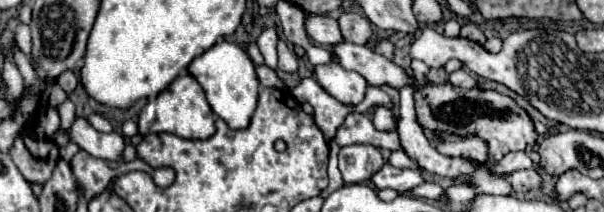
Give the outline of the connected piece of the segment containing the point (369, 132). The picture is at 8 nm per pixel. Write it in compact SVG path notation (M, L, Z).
M349 113L345 117L343 125L337 129L335 143L341 145L341 147L355 145L355 143L367 143L367 145L373 145L373 147L389 149L389 151L401 149L397 131L381 133L373 127L369 115L361 115L361 113Z

